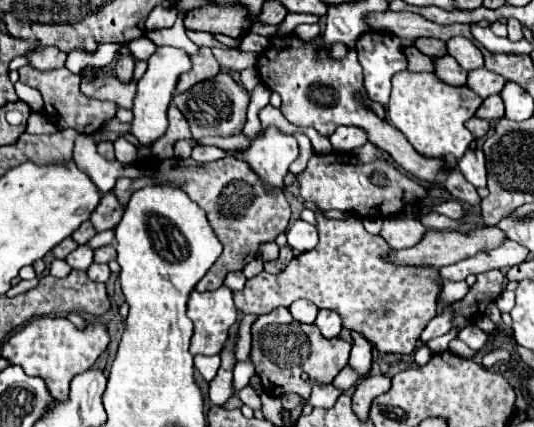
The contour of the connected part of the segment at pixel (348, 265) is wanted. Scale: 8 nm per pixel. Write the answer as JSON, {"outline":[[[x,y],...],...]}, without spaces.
{"outline":[[[321,208],[315,212],[317,230],[319,230],[319,244],[317,248],[295,256],[283,272],[267,274],[261,272],[255,278],[247,280],[241,292],[233,292],[235,306],[241,314],[267,314],[275,308],[289,308],[295,300],[305,298],[313,302],[317,308],[333,310],[341,316],[343,328],[355,330],[367,338],[367,342],[379,352],[391,354],[409,354],[415,350],[415,344],[427,326],[427,322],[435,316],[437,296],[441,292],[441,274],[433,266],[399,266],[385,260],[385,254],[391,250],[389,244],[381,236],[371,236],[365,232],[361,220],[331,220],[323,214]]]}

